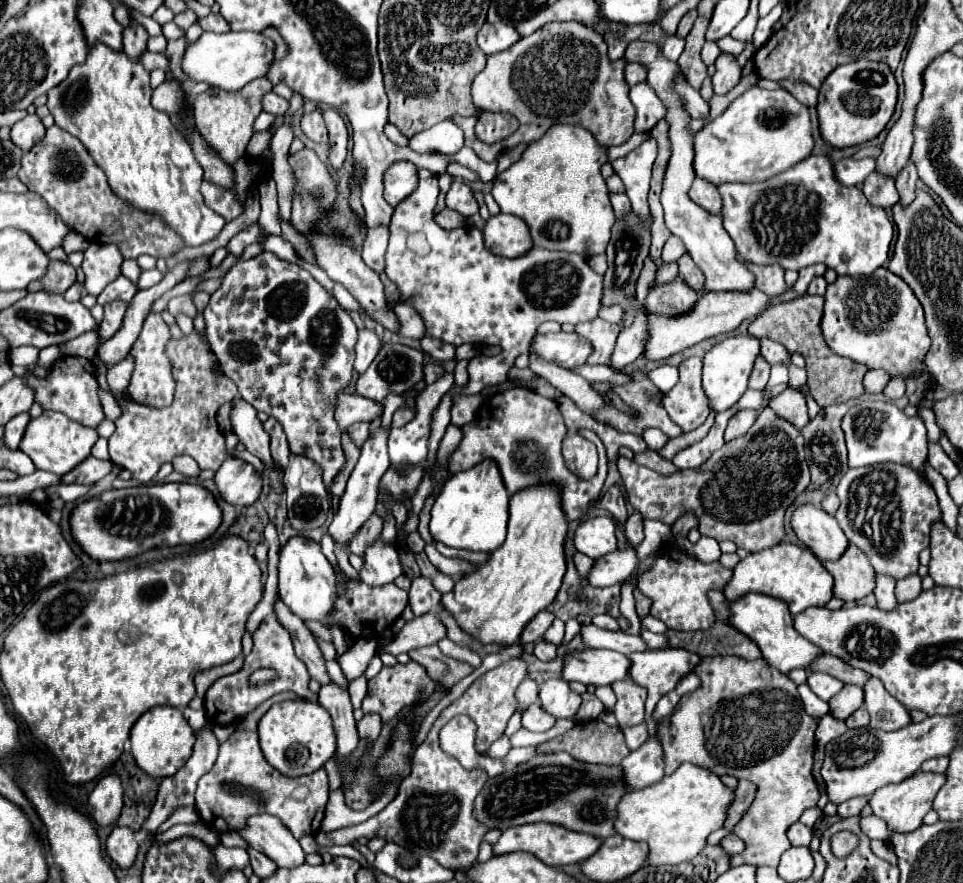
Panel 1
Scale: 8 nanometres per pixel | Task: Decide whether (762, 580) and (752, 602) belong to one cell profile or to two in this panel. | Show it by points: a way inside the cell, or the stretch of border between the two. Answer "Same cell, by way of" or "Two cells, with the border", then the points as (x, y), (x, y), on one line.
Two cells, with the border (726, 600), (737, 600), (739, 597), (752, 592), (762, 593), (785, 601), (791, 615), (794, 616)

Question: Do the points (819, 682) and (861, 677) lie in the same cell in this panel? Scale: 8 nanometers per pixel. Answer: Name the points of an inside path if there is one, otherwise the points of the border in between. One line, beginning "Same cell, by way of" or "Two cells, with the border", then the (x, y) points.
Two cells, with the border (808, 672), (828, 673), (829, 675), (832, 675), (833, 677), (839, 679), (839, 681), (842, 681), (844, 684)

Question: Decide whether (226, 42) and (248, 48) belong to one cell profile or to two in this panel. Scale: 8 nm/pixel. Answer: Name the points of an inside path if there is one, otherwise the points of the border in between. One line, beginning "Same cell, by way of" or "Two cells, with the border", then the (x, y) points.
Same cell, by way of (238, 40)

